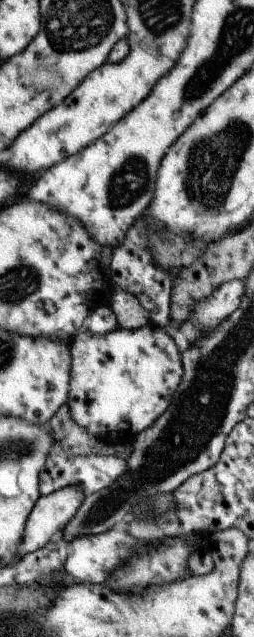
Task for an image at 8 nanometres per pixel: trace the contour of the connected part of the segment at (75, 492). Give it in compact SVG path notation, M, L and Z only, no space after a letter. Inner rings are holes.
M65 487L41 496L27 518L23 541L17 547L19 557L43 549L54 537L59 536L85 499L87 497L79 487Z

